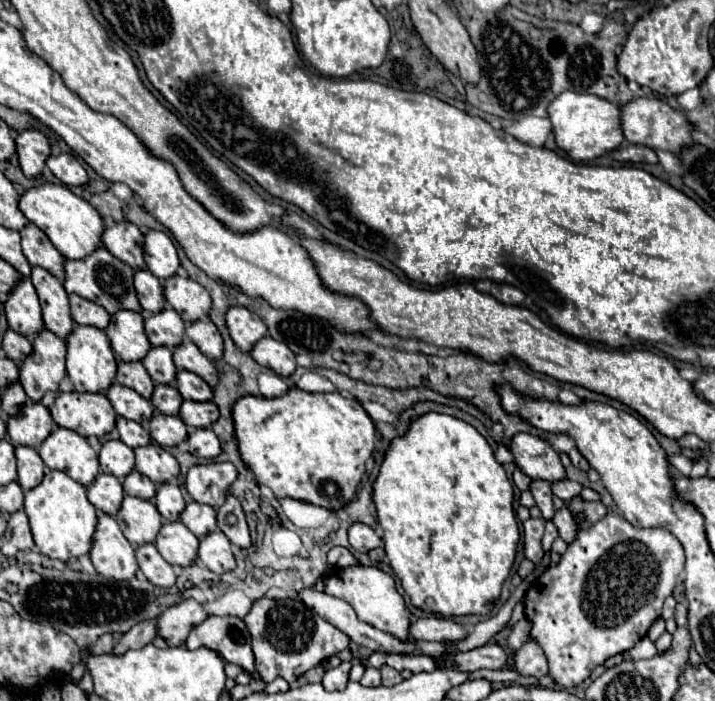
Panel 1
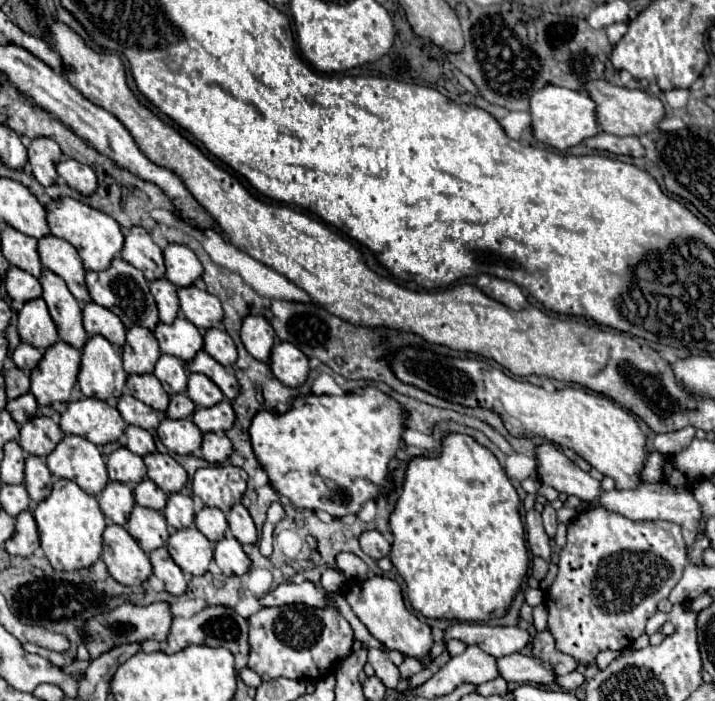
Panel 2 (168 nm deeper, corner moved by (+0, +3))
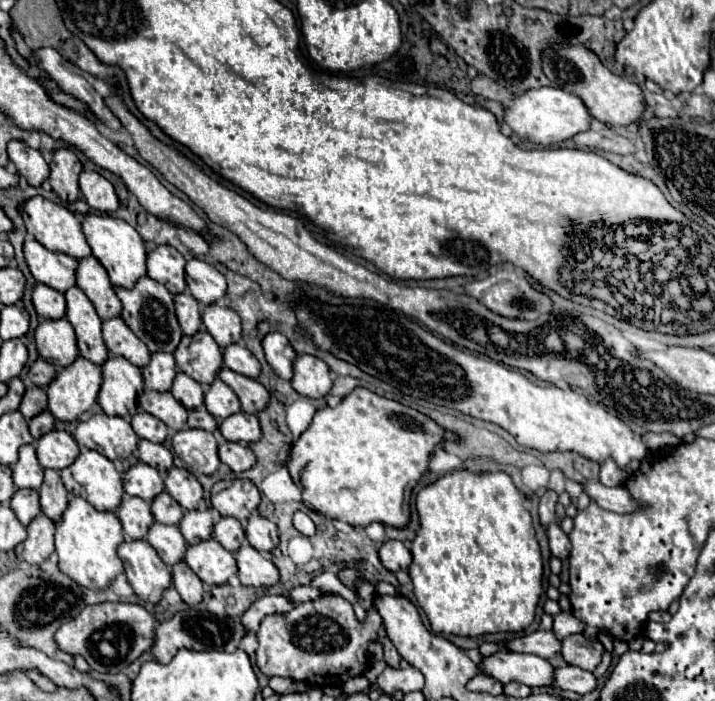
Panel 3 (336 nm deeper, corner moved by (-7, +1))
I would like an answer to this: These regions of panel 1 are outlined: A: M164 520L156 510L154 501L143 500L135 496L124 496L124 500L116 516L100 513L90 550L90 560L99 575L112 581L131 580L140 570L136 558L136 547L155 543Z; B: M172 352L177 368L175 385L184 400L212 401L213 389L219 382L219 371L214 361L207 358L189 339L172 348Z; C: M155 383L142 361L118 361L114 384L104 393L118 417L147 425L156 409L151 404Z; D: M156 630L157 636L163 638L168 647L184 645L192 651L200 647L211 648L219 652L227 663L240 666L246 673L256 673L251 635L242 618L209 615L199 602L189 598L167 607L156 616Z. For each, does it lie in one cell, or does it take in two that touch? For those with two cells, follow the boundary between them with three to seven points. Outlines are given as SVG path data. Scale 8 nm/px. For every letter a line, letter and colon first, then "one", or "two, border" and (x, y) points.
A: two, border (114, 516), (114, 520), (120, 527), (124, 537), (135, 547)
B: two, border (177, 371), (179, 369), (187, 369), (196, 373), (212, 389)
C: two, border (115, 381), (132, 388), (150, 401)
D: two, border (209, 615), (199, 623), (196, 623), (187, 632), (184, 644)

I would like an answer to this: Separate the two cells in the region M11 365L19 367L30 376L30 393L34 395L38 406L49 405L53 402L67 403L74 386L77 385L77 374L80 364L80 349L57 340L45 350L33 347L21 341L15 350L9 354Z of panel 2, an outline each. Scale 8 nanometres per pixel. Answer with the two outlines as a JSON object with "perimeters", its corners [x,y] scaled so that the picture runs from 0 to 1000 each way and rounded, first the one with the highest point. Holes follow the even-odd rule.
{"perimeters":[[[[80,485],[62,499],[60,508],[42,529],[42,561],[53,579],[74,573],[94,575],[103,551],[112,519],[112,498]]],[[[29,486],[29,489],[21,495],[21,499],[13,505],[13,515],[18,512],[18,516],[14,516],[15,521],[27,524],[27,526],[31,526],[41,535],[50,519],[55,519],[60,504],[62,499],[56,499],[53,495],[46,495],[46,492]]]]}

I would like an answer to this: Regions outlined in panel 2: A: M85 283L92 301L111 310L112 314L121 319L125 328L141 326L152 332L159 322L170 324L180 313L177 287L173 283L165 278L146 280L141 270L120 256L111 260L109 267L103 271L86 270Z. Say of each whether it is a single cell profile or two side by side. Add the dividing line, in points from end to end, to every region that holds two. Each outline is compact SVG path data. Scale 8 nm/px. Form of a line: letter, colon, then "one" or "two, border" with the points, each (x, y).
A: two, border (148, 281), (148, 288), (160, 321)

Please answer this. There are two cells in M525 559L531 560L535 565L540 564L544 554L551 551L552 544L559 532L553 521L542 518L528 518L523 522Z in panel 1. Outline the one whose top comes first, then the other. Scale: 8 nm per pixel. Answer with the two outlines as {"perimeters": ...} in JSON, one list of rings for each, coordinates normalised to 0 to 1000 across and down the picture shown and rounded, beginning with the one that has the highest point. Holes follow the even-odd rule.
{"perimeters":[[[[738,739],[731,745],[734,797],[743,799],[748,806],[755,805],[762,789],[758,785],[758,767],[764,743],[758,739]]],[[[764,743],[758,767],[758,785],[761,785],[762,789],[771,786],[772,776],[779,766],[782,766],[779,750],[776,750],[773,743]]]]}

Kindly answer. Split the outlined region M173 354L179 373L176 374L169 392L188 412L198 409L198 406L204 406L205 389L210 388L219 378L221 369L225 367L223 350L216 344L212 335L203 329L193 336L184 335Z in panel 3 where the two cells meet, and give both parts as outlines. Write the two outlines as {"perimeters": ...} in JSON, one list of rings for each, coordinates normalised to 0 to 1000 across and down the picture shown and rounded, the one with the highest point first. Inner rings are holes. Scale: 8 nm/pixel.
{"perimeters":[[[[285,469],[270,479],[257,478],[242,505],[250,529],[269,538],[285,555],[294,553],[315,524],[312,499]]],[[[256,529],[246,534],[236,559],[263,588],[285,579],[287,555]]]]}

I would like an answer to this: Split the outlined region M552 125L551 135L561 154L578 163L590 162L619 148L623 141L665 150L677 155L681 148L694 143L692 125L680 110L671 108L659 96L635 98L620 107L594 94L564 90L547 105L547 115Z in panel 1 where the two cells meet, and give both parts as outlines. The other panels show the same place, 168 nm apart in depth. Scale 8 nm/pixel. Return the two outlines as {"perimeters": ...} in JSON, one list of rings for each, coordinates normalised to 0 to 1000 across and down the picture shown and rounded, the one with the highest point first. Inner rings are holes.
{"perimeters":[[[[789,128],[785,134],[778,136],[778,140],[765,150],[764,167],[771,173],[771,193],[775,195],[776,207],[783,211],[785,220],[808,233],[820,233],[841,221],[850,221],[856,214],[866,211],[866,207],[874,201],[866,173],[866,154],[866,150],[859,146],[832,138],[831,134]]],[[[922,137],[888,140],[867,151],[866,173],[876,203],[906,208],[910,213],[930,214],[947,221],[952,211],[971,204],[968,178],[951,157],[938,154]]]]}

